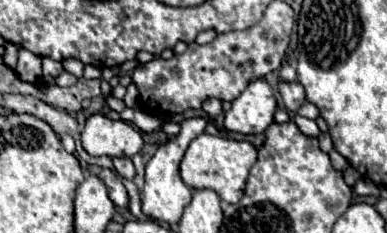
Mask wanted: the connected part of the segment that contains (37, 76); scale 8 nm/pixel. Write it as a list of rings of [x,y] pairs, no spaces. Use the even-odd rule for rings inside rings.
[[[18,48],[16,72],[26,82],[40,82],[42,80],[42,56],[36,56],[24,48]]]

